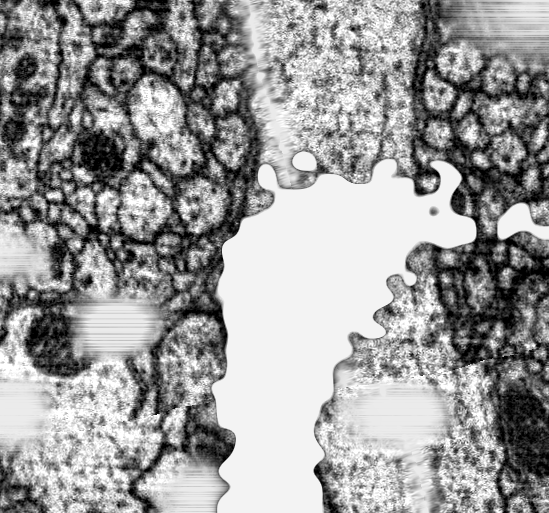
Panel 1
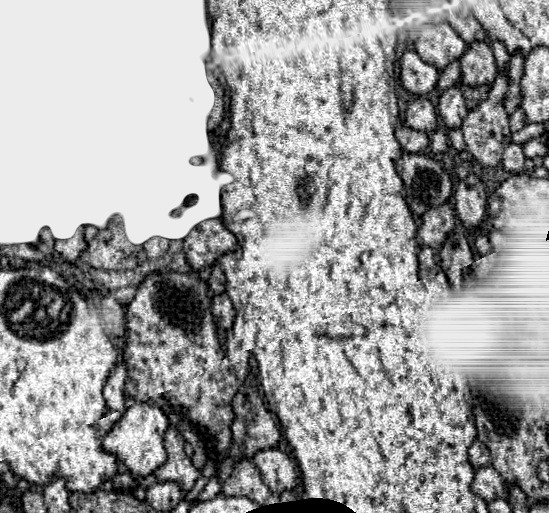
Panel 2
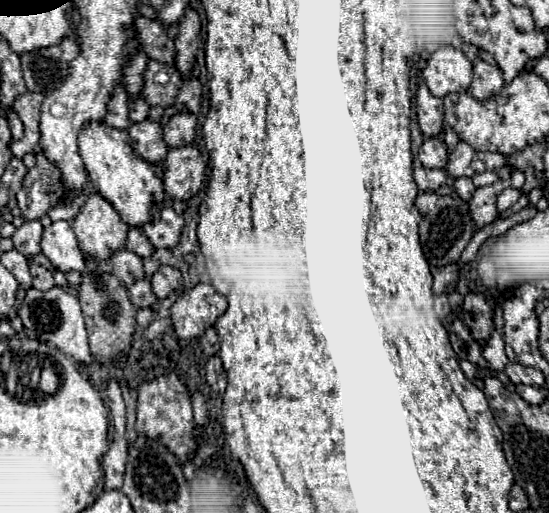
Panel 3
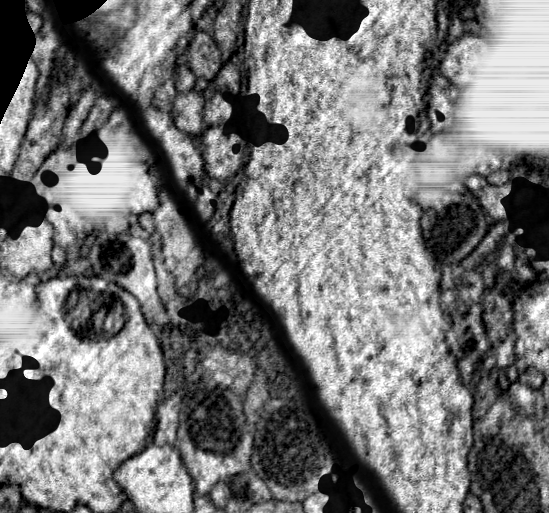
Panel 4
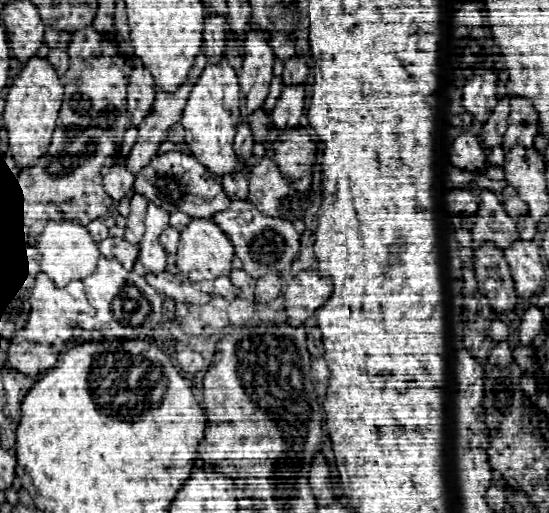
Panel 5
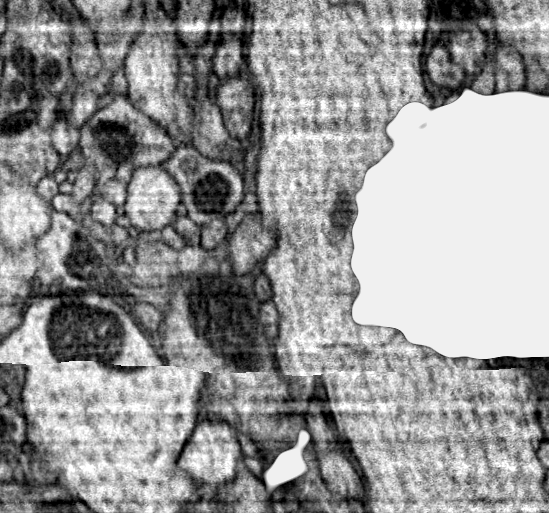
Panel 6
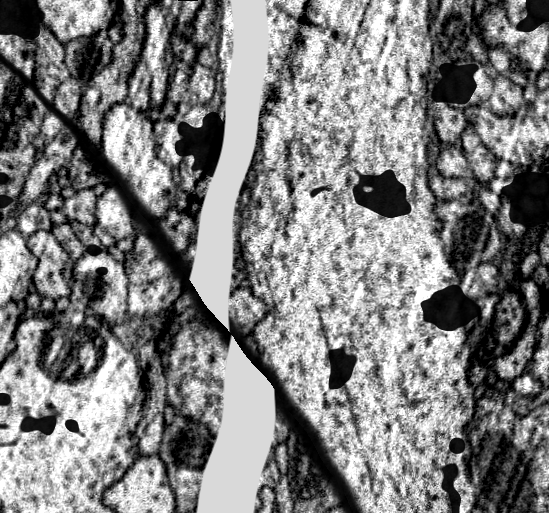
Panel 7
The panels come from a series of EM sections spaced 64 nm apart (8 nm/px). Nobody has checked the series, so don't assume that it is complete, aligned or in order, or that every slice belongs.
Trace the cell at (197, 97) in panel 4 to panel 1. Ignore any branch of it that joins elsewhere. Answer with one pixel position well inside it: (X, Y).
(198, 118)

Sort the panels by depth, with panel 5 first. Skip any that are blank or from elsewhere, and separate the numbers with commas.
5, 6, 2, 1, 7, 3, 4

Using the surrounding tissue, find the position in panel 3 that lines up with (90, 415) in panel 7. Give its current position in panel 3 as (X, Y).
(58, 442)

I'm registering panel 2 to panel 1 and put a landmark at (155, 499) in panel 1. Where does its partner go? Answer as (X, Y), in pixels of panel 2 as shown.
(120, 457)

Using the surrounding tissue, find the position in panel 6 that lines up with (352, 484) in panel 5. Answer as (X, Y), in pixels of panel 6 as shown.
(346, 425)

